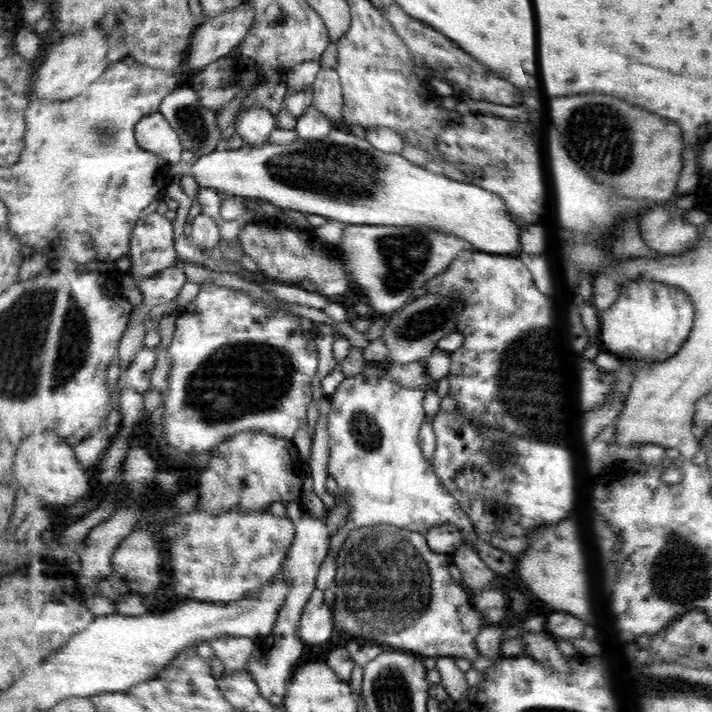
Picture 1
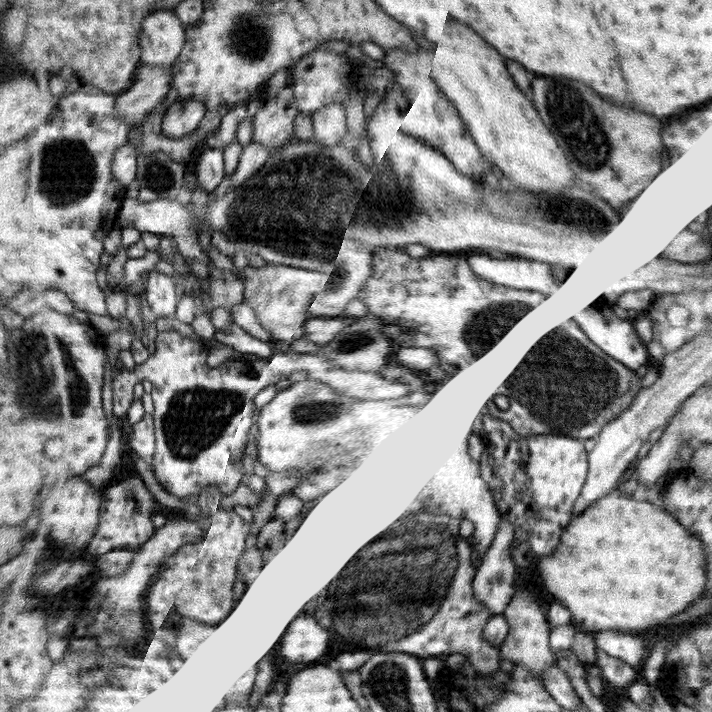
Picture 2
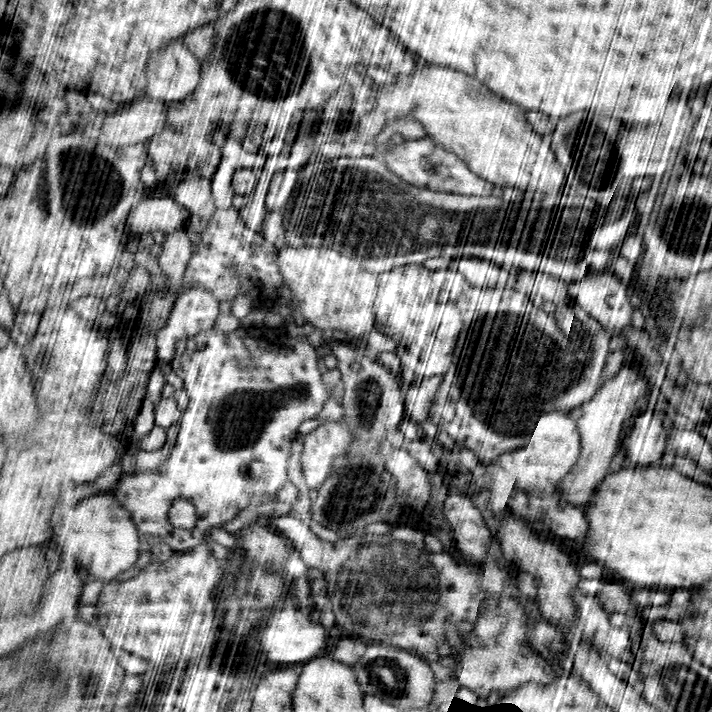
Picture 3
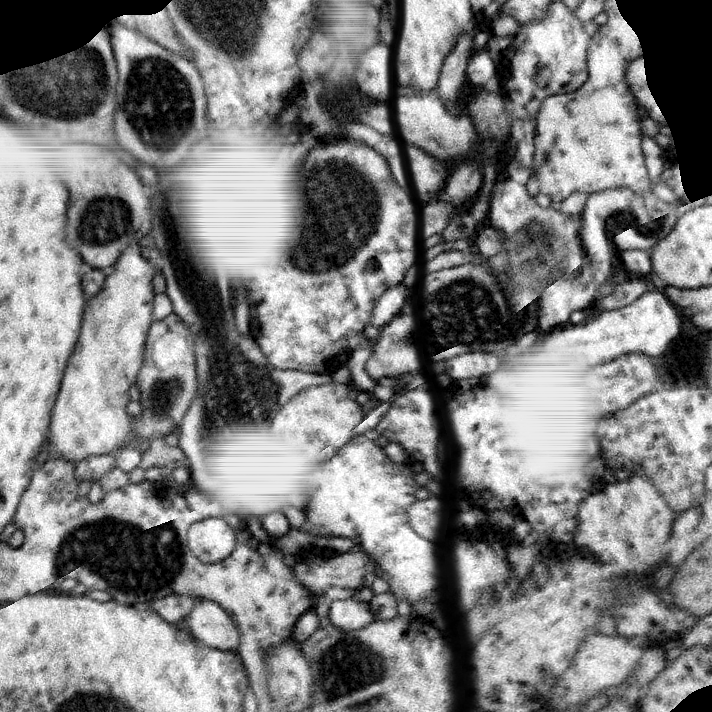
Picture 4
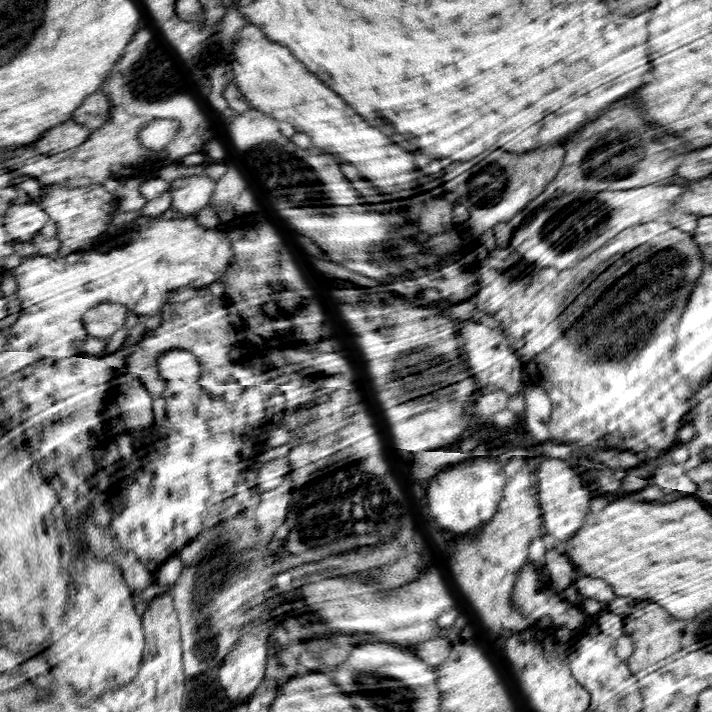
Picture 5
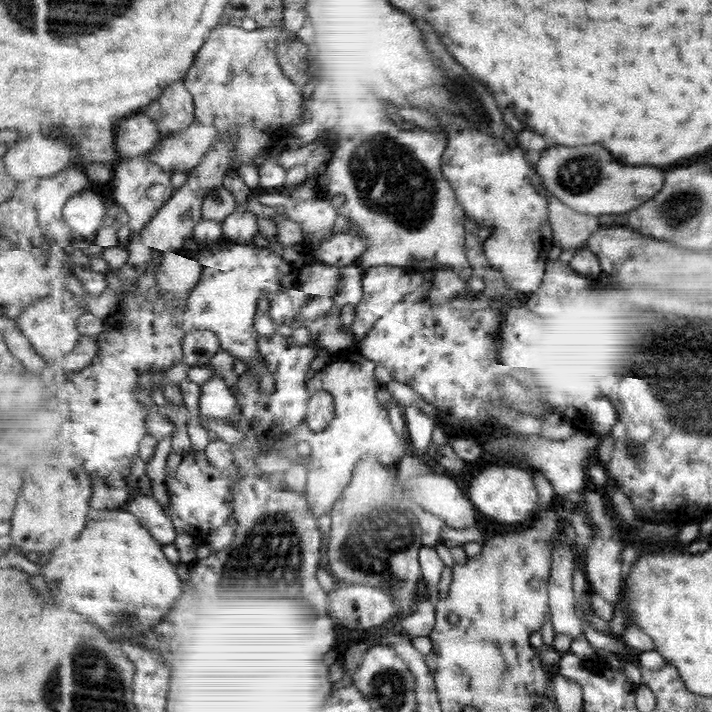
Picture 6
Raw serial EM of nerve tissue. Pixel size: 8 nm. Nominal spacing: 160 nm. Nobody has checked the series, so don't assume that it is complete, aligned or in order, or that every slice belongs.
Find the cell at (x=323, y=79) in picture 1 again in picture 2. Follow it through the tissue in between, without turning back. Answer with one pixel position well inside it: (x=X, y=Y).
(x=276, y=122)

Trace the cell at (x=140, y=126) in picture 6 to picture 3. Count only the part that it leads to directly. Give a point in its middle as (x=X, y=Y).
(x=174, y=73)

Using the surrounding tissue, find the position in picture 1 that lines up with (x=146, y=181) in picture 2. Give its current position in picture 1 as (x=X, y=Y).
(x=194, y=143)

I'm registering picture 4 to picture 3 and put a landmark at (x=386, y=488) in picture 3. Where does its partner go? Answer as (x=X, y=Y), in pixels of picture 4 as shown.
(x=441, y=296)

